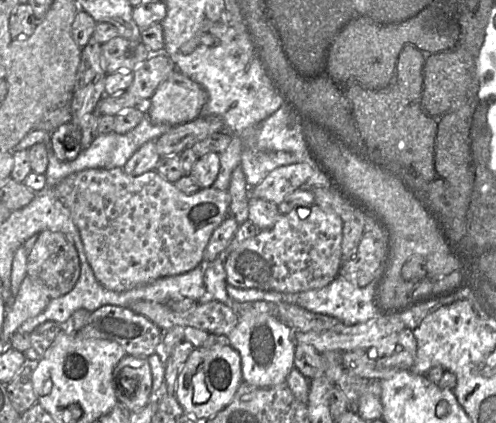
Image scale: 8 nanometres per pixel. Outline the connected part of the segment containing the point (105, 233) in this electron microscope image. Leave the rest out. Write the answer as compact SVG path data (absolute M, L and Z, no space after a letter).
M122 168L88 169L71 174L52 187L56 197L70 211L96 279L114 292L130 291L162 277L187 273L201 265L211 235L228 217L230 205L227 190L209 187L194 194L184 194L155 170L131 176Z

